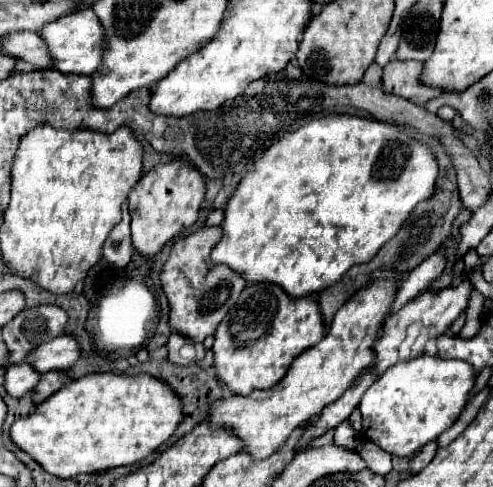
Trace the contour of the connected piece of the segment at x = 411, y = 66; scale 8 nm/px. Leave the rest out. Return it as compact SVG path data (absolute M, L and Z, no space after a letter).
M392 59L384 67L382 89L390 95L404 97L416 105L424 105L426 101L442 95L440 89L432 89L432 87L426 87L420 83L420 71L422 71L420 61Z

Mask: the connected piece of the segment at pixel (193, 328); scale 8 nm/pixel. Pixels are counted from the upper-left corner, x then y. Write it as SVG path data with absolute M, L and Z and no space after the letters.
M200 227L196 233L178 239L160 271L160 285L170 305L170 327L192 341L204 341L214 333L218 321L222 321L224 315L236 305L236 299L246 285L246 281L226 265L206 265L212 247L220 241L220 235L220 227Z

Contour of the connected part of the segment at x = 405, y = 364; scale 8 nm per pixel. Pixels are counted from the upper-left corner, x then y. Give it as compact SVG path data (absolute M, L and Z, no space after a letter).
M416 357L392 365L362 395L358 405L362 413L360 435L390 455L410 457L426 443L438 439L458 419L474 387L474 379L474 369L460 359Z

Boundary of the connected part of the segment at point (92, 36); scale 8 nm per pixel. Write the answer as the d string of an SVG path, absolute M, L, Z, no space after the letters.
M82 9L82 11L62 15L60 19L52 21L50 25L44 25L38 35L44 39L44 43L48 47L50 69L54 69L54 71L60 71L64 75L68 75L68 73L90 75L96 71L96 67L102 61L104 29L92 9Z

